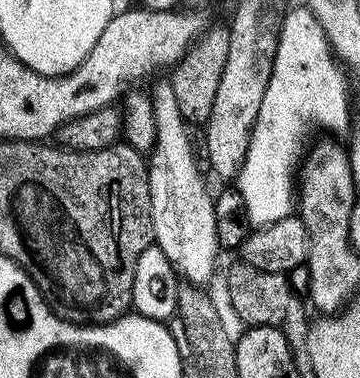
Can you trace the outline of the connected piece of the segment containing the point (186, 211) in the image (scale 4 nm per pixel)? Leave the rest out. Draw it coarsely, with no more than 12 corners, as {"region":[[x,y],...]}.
{"region":[[170,80],[150,90],[151,236],[184,282],[221,256]]}

